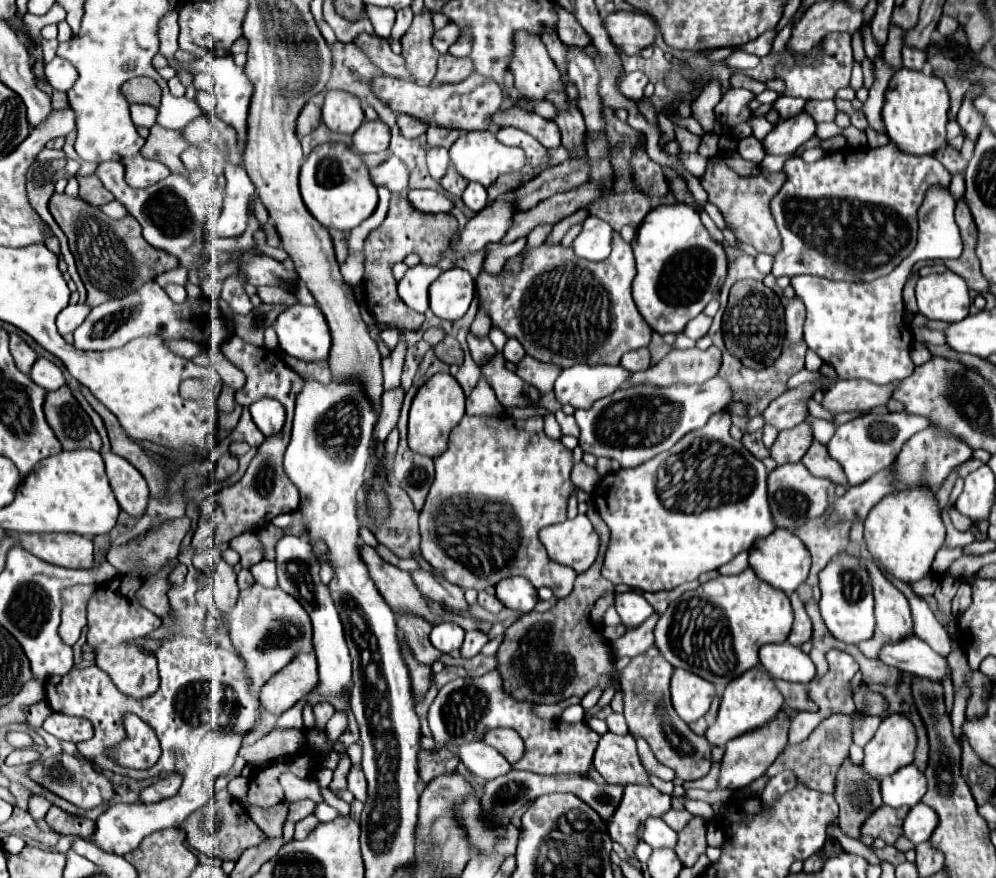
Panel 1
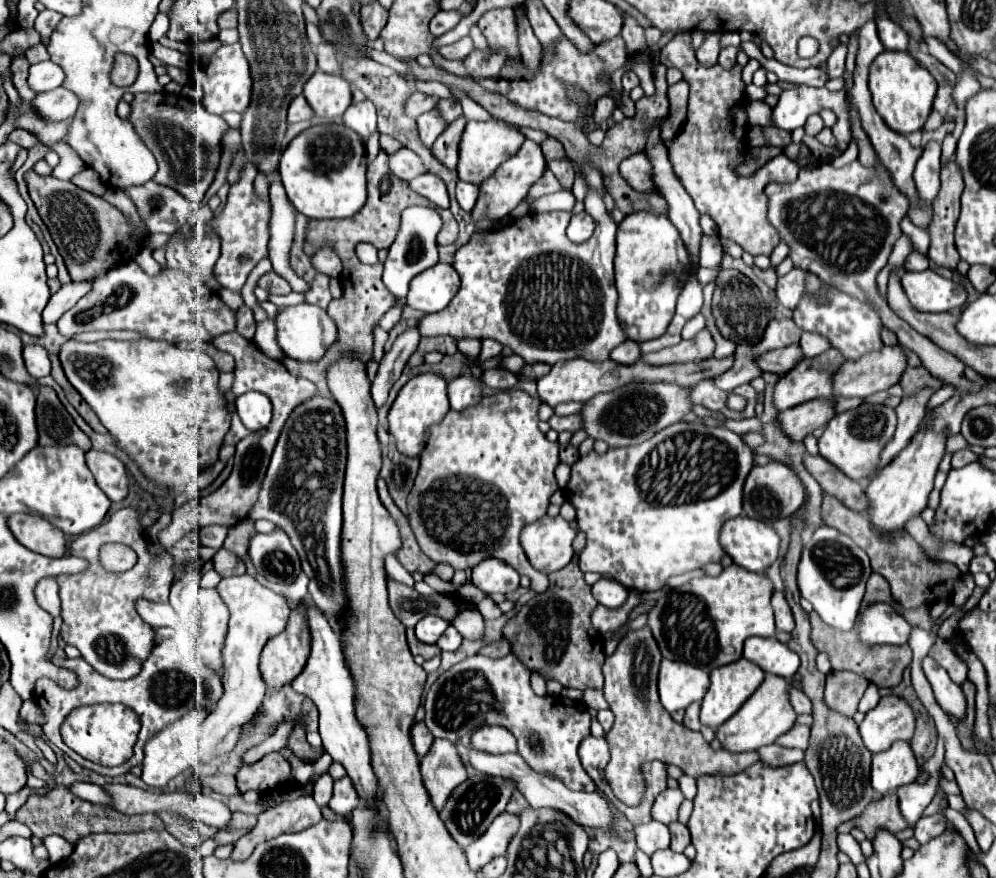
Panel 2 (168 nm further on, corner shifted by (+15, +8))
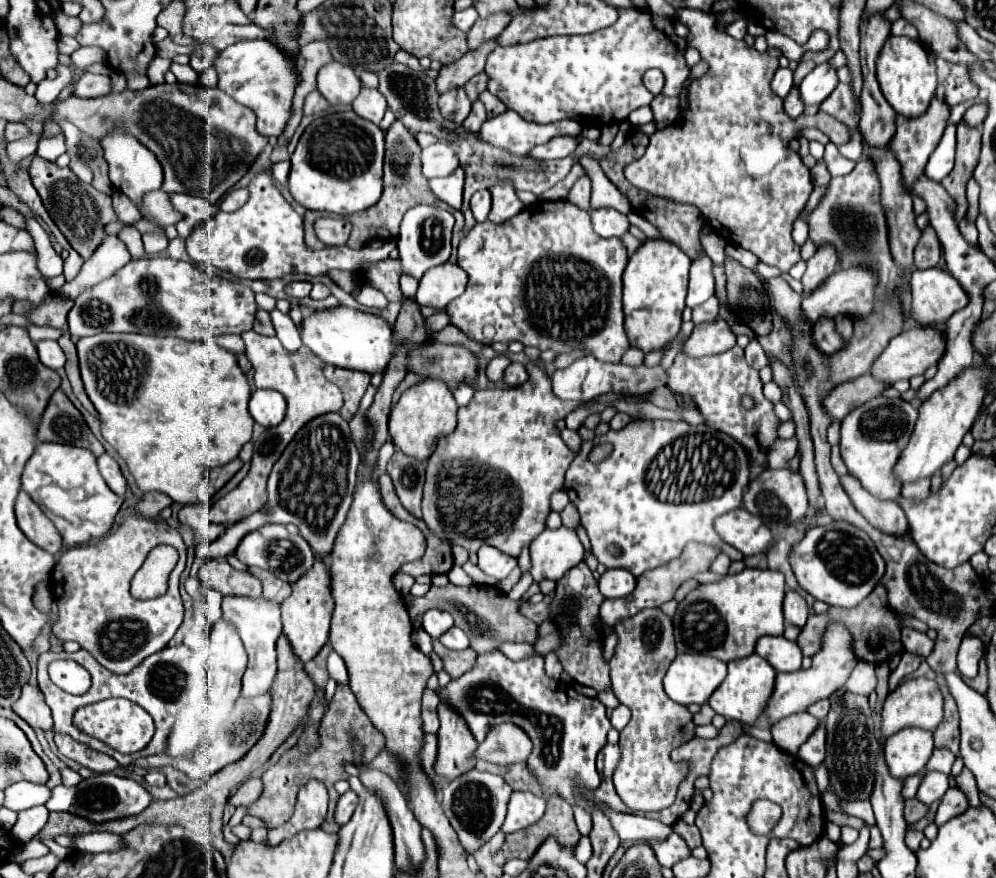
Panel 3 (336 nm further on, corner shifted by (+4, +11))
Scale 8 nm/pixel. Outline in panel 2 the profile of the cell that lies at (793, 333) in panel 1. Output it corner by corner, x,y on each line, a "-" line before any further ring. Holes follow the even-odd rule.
792,268
786,276
778,278
778,286
776,286
776,296
780,300
782,306
786,306
788,310
794,310
802,292
804,292
804,276
806,272
800,268

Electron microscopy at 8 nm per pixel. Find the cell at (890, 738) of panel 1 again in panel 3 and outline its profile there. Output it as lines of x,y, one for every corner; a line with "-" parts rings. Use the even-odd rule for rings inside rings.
917,677
903,681
887,699
883,705
883,725
881,731
891,737
893,733
905,729
905,727
921,727
935,731
939,721
943,719
943,693
939,691
937,681
927,677

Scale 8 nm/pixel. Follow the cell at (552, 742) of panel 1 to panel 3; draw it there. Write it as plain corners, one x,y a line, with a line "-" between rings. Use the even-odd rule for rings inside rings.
501,651
479,655
477,665
469,673
451,681
441,691
441,699
457,709
479,743
499,723
509,721
527,731
533,741
527,769
543,785
549,785
547,789
555,789
559,797
569,799
573,795
575,779
583,787
599,787
601,777
595,769
595,757
607,743
607,731
611,729
605,705
599,699
579,695
573,687
569,691
563,681
547,677
541,655
523,661
511,661

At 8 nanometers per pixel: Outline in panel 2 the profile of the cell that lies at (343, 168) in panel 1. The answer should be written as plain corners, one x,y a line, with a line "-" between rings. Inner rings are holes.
312,126
298,134
280,158
280,176
294,208
314,220
350,218
366,202
364,140
346,126

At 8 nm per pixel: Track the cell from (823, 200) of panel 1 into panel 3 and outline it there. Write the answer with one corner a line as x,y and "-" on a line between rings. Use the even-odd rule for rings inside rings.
861,159
849,175
833,177
829,183
829,191
809,215
809,237
815,245
833,243
839,253
841,269
849,269
853,265
867,265
877,271
879,285
875,289
875,297
893,295
897,265
889,251
889,233
887,221
879,203
879,177
871,165
871,161

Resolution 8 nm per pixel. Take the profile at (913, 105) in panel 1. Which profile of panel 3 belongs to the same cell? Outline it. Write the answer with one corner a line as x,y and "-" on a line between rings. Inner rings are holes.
889,35
877,57
877,81
891,107
905,117
919,117
927,111
937,89
937,71
929,51
915,39

